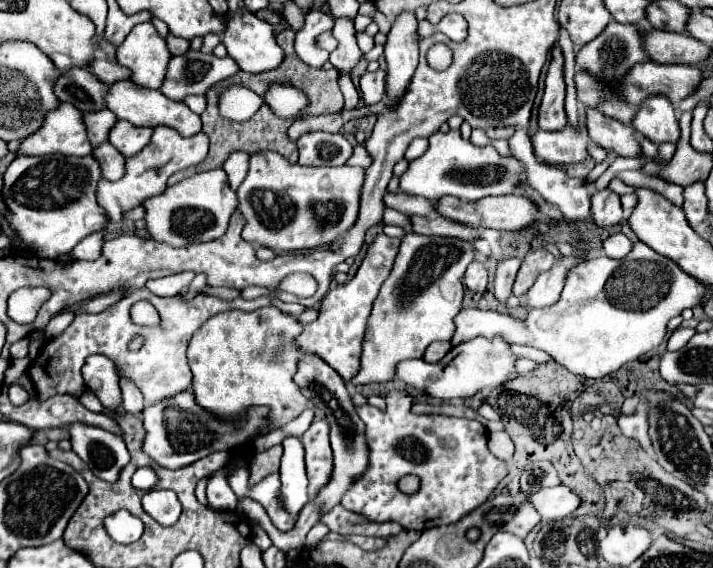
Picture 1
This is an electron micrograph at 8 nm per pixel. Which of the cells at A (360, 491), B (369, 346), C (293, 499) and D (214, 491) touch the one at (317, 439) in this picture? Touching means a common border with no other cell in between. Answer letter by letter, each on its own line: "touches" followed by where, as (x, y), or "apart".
A: apart
B: apart
C: touches (305, 467)
D: apart

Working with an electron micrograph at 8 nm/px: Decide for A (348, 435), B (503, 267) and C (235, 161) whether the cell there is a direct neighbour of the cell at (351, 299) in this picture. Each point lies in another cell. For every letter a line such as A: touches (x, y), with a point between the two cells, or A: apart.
A: touches (328, 365)
B: apart
C: apart

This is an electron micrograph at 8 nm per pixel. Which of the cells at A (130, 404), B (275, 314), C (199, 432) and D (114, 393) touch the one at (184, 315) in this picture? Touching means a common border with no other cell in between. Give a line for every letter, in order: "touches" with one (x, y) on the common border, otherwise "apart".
A: touches (135, 386)
B: touches (206, 321)
C: touches (167, 397)
D: touches (102, 355)

